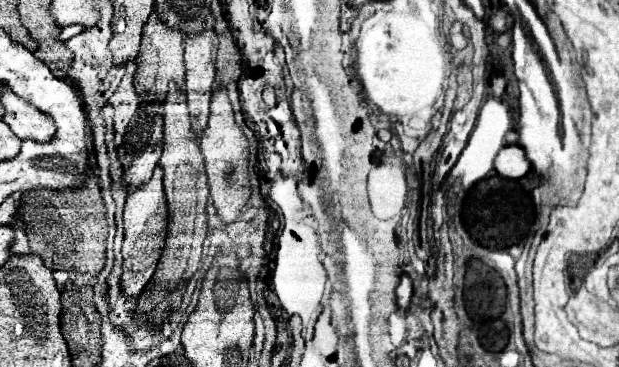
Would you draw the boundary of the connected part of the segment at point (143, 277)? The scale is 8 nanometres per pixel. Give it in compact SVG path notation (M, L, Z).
M156 166L154 176L144 186L138 186L136 190L132 190L130 196L126 198L126 206L124 206L126 240L122 246L122 256L124 256L122 288L128 298L138 298L142 288L152 278L158 266L158 260L162 256L164 240L168 234L168 208L166 208L166 198L164 198L164 188L162 188L164 186L162 176L164 176L162 166Z

